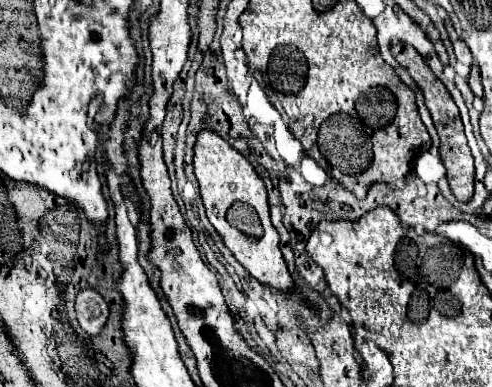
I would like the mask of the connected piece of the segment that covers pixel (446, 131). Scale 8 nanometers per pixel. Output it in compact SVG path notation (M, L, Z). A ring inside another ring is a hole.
M395 44L391 48L391 54L393 58L409 72L409 76L417 82L417 86L421 88L423 96L425 96L425 106L429 108L431 112L431 118L433 118L433 124L437 128L437 134L441 138L441 146L439 146L439 154L441 154L441 160L447 168L447 180L449 180L449 186L451 186L451 192L453 196L459 200L459 202L467 202L471 196L473 196L473 176L475 176L475 168L473 168L473 156L471 156L471 150L467 146L467 140L465 140L465 134L463 134L463 124L461 124L461 116L459 116L459 110L451 98L451 94L445 90L445 86L441 84L441 80L427 68L425 60L415 52L415 48L407 46L407 44Z

